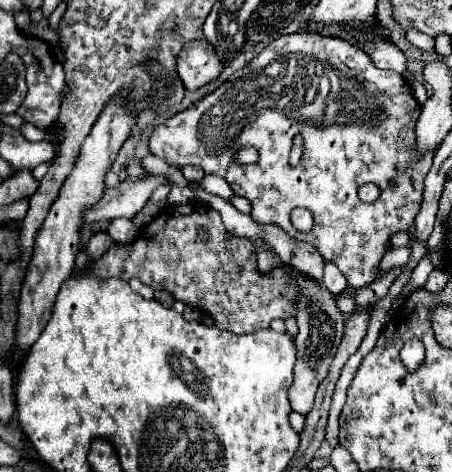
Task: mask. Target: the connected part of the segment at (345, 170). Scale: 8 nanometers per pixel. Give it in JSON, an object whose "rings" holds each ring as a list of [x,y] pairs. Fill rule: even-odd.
{"rings":[[[295,32],[295,34],[287,34],[287,36],[281,36],[281,38],[273,40],[259,56],[255,56],[245,68],[237,70],[237,72],[235,72],[225,84],[221,84],[213,94],[205,96],[205,98],[203,98],[201,102],[197,102],[193,108],[175,114],[175,116],[173,116],[171,120],[167,120],[163,126],[155,128],[153,134],[151,134],[151,138],[149,138],[149,148],[151,148],[151,154],[163,158],[163,160],[165,160],[167,164],[171,164],[171,166],[179,166],[179,168],[181,168],[181,166],[191,164],[191,166],[203,168],[205,174],[215,174],[215,176],[225,178],[237,196],[243,196],[243,198],[247,198],[247,200],[251,202],[251,206],[253,206],[253,210],[251,210],[253,220],[263,222],[263,224],[279,224],[279,226],[281,226],[283,230],[287,230],[293,238],[313,244],[325,260],[331,260],[331,262],[335,262],[335,264],[339,266],[339,270],[341,270],[343,276],[347,278],[349,286],[359,288],[359,286],[367,286],[367,284],[371,284],[371,282],[377,280],[377,276],[379,276],[379,264],[381,264],[381,258],[383,258],[383,254],[385,254],[385,250],[387,250],[387,240],[389,240],[395,232],[407,230],[407,228],[413,224],[413,220],[415,220],[415,216],[417,216],[417,212],[419,212],[424,189],[424,179],[425,176],[427,176],[427,172],[429,172],[429,168],[431,168],[433,154],[427,154],[427,156],[423,156],[421,160],[415,160],[415,122],[417,122],[417,118],[419,118],[417,100],[413,98],[411,88],[409,88],[407,80],[405,80],[401,74],[375,68],[373,62],[369,60],[369,56],[367,56],[361,48],[357,48],[357,46],[353,46],[353,44],[341,40],[341,38],[331,38],[331,36],[323,36],[323,34],[315,34],[315,32]],[[315,76],[327,76],[327,78],[331,78],[331,80],[329,80],[329,92],[327,92],[329,96],[325,98],[325,102],[323,102],[323,106],[321,106],[321,108],[325,108],[327,112],[325,112],[325,120],[323,120],[319,126],[317,126],[317,124],[311,124],[309,120],[305,120],[305,122],[293,120],[293,110],[309,110],[309,108],[315,108],[313,104],[309,106],[309,94],[315,94]],[[275,96],[285,96],[285,98],[287,98],[287,106],[285,106],[285,104],[283,104],[283,106],[275,106]],[[293,134],[301,134],[301,136],[303,136],[303,142],[305,142],[305,146],[303,146],[303,156],[301,156],[301,162],[297,164],[297,168],[291,168],[291,166],[289,166],[289,150],[291,150]],[[239,146],[253,146],[253,148],[257,148],[257,152],[259,152],[257,164],[239,164],[239,162],[235,160],[235,156],[237,156],[237,152],[239,152]],[[391,180],[395,180],[397,184],[393,186]],[[363,182],[373,182],[373,184],[377,184],[377,186],[381,188],[381,196],[379,196],[373,204],[363,204],[363,202],[357,198],[357,188],[359,188]],[[297,206],[307,208],[307,210],[313,214],[315,224],[313,224],[313,228],[311,228],[309,234],[303,234],[303,232],[295,230],[295,226],[293,226],[291,220],[289,220],[291,210],[297,208]]]}

